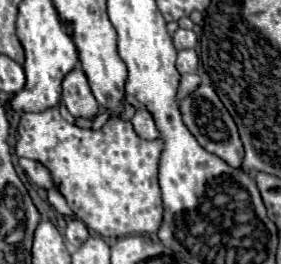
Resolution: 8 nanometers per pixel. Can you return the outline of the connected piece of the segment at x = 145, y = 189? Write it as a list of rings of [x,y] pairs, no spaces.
[[[52,107],[40,113],[24,113],[18,125],[16,155],[34,159],[42,163],[48,171],[52,171],[54,185],[66,197],[70,209],[74,211],[74,217],[84,221],[90,229],[94,229],[102,237],[124,237],[134,233],[144,235],[144,233],[158,231],[164,215],[160,185],[158,185],[158,161],[162,151],[164,151],[162,139],[154,139],[154,141],[140,139],[132,123],[120,117],[110,117],[100,131],[92,131],[68,123],[60,115],[58,107]]]

